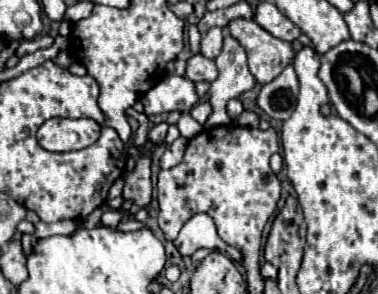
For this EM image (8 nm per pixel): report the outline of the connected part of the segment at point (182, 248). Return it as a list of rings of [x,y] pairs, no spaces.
[[[198,212],[194,214],[180,230],[178,238],[174,240],[178,252],[182,256],[190,256],[194,254],[196,250],[200,248],[208,248],[208,250],[218,250],[218,252],[226,252],[230,258],[234,260],[240,260],[240,252],[236,248],[232,248],[230,244],[226,244],[218,232],[216,232],[216,224],[214,220],[204,214],[204,212]]]

